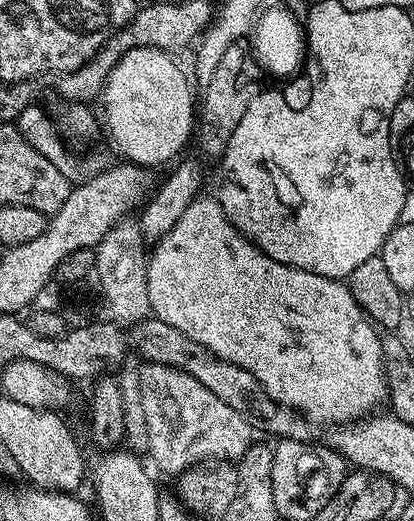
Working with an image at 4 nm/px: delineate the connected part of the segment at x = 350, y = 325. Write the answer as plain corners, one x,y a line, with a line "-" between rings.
199,196
193,201
188,207
188,211
184,211
184,215
180,215
180,219
176,219
176,227
172,227
172,231
168,231
159,241
153,242
152,248
149,250
147,281
151,314
159,317
164,323
172,323
172,327
176,327
176,331
184,331
184,335
188,335
188,339
196,339
196,343
208,347
208,351
212,351
220,359
224,359
228,363
236,363
236,367
244,367
244,371
252,371
252,375
256,375
256,379
260,379
264,391
268,391
268,395
272,395
272,399
276,399
276,403
280,403
289,409
298,410
298,412
305,415
308,421
313,421
319,427
353,423
373,414
381,406
378,404
383,404
384,398
387,396
380,333
368,320
362,308
358,306
354,296
350,294
349,284
333,277
309,273
303,269
297,269
272,259
267,253
255,247
226,218
222,205
218,200
213,196
206,196

